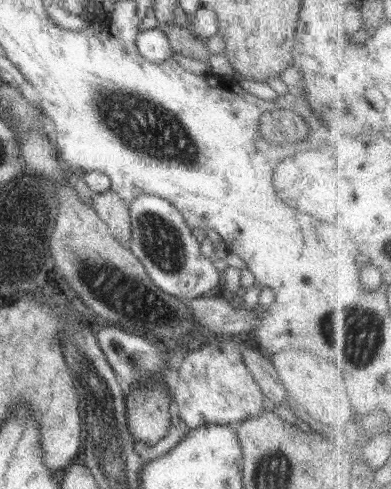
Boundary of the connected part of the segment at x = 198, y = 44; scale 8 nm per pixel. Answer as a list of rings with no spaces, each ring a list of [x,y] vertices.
[[[167,22],[167,28],[160,30],[168,38],[174,52],[208,63],[208,55],[212,55],[212,52],[208,50],[208,44],[205,40],[198,38],[188,29],[181,28],[174,22]]]

